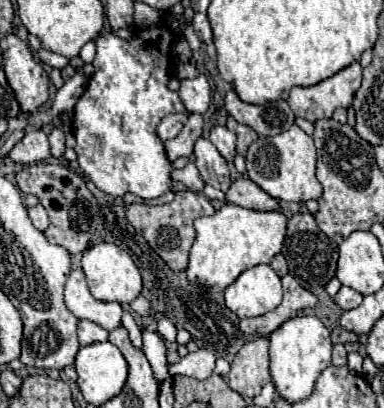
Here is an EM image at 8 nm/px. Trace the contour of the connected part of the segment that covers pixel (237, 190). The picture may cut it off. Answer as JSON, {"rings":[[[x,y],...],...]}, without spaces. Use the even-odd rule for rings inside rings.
{"rings":[[[239,178],[237,182],[233,182],[231,188],[225,194],[225,200],[231,202],[231,204],[237,204],[237,206],[251,208],[251,210],[261,210],[261,212],[279,210],[279,202],[275,198],[271,198],[267,192],[263,192],[249,178]]]}

